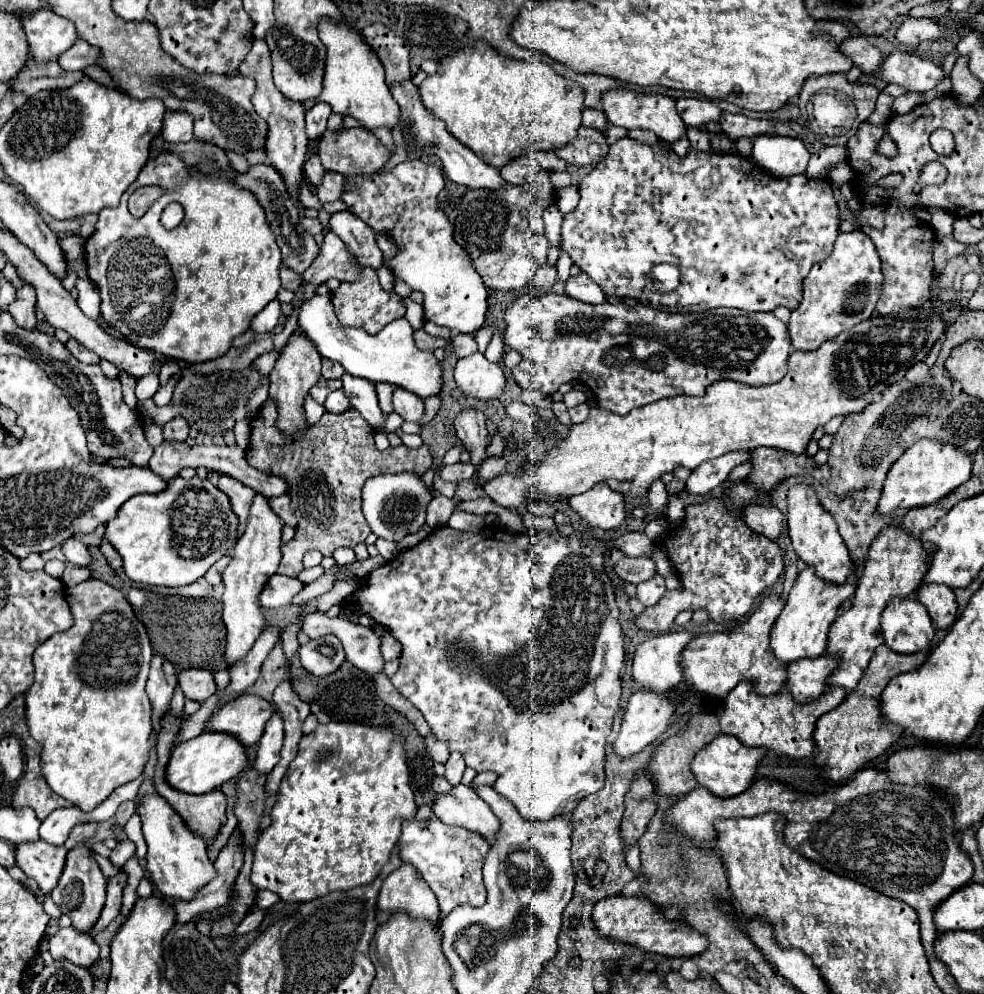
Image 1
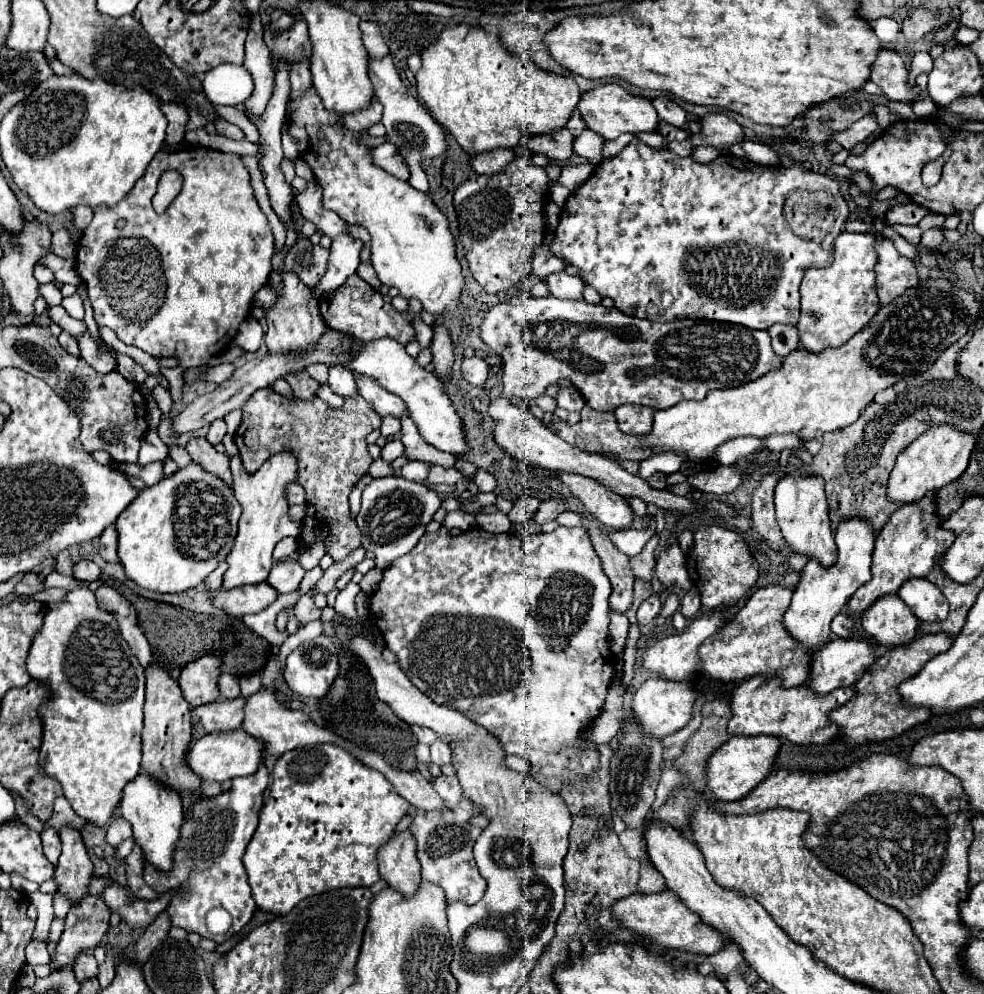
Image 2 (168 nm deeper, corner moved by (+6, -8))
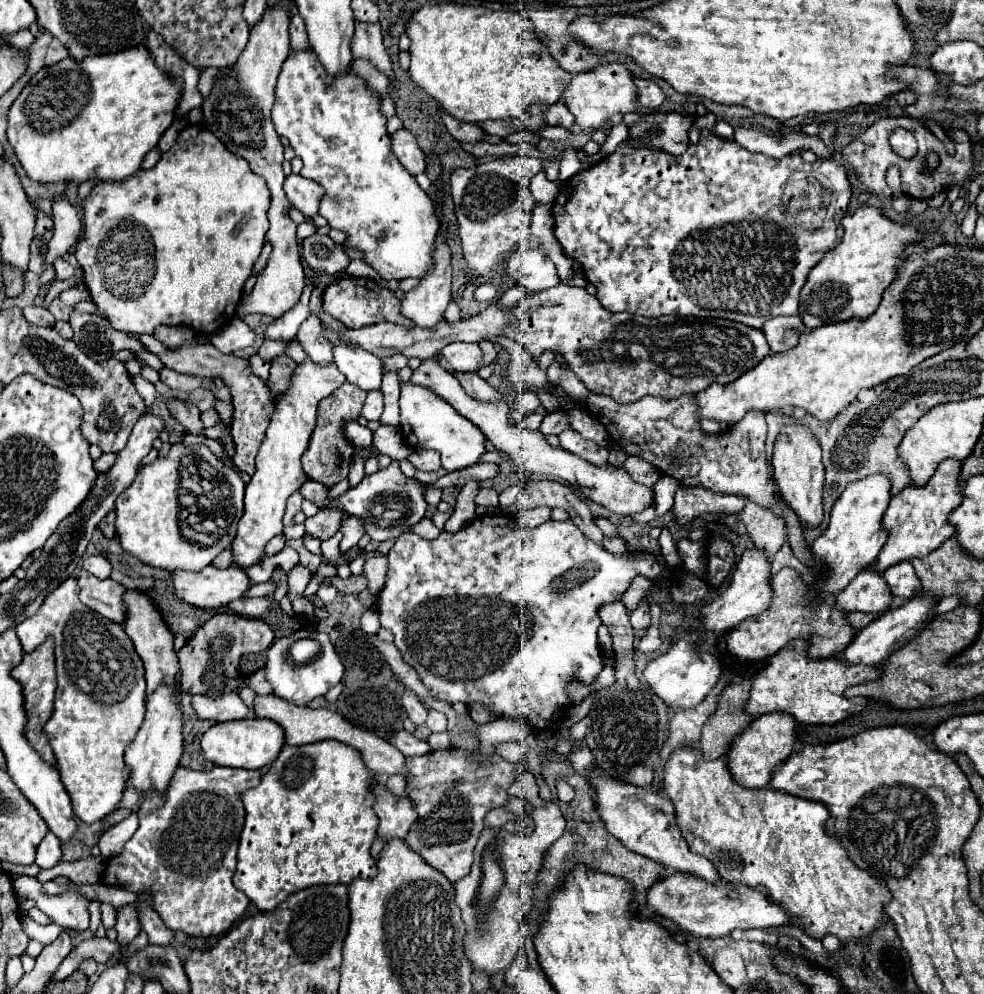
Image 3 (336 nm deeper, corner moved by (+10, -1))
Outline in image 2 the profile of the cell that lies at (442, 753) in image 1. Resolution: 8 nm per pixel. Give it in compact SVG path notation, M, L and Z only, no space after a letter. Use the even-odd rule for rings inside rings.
M412 726L412 732L418 738L418 742L426 742L426 744L432 744L438 738L438 734L434 734L434 730L424 728L424 726Z

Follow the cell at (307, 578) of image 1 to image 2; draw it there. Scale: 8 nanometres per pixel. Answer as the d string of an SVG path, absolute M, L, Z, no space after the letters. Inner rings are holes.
M276 562L266 582L282 594L282 592L298 590L302 578L304 578L304 570L298 562Z

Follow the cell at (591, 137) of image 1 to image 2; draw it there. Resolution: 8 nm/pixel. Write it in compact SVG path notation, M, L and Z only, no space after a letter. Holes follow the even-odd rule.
M566 128L528 138L524 146L528 146L534 154L544 154L558 164L568 162L574 156L574 136Z

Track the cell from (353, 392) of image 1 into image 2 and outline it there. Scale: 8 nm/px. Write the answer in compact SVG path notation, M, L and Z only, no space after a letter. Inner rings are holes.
M330 366L330 376L328 376L328 384L334 390L334 394L342 396L342 398L356 398L358 396L358 386L354 382L354 374L344 368L344 366Z

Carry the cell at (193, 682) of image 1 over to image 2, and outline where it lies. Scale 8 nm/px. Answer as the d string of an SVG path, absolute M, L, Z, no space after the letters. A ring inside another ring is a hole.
M204 656L200 660L190 662L178 678L186 702L192 708L214 702L220 696L218 676L220 676L220 660L216 656Z

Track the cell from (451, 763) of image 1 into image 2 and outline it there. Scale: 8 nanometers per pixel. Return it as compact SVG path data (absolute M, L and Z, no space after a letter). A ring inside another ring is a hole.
M440 738L430 746L430 752L432 752L432 764L436 764L436 766L444 766L444 764L452 762L452 752L450 752L448 744Z

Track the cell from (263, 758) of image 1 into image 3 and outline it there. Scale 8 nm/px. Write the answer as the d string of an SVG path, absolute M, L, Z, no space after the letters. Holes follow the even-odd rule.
M214 765L210 771L194 771L188 767L178 767L170 779L170 789L166 789L166 799L144 799L138 811L138 831L118 855L104 861L100 881L106 885L118 885L132 893L150 895L154 911L172 931L186 931L188 935L198 937L226 933L250 903L248 897L234 887L232 875L236 871L236 849L244 827L244 807L240 797L246 789L256 787L260 779L260 771L250 769L228 769Z

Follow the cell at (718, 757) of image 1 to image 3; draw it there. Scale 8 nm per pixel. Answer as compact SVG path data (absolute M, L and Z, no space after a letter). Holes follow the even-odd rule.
M762 715L762 719L754 719L750 727L746 727L734 739L734 745L728 751L728 767L740 785L748 789L762 789L770 783L776 765L784 763L794 753L794 745L796 723L790 719L790 715Z

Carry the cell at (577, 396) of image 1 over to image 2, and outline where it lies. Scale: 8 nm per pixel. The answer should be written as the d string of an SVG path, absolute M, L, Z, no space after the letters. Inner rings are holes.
M562 386L558 396L556 396L556 402L558 402L560 408L570 410L570 412L580 412L586 404L582 394L578 394L578 390L574 386Z

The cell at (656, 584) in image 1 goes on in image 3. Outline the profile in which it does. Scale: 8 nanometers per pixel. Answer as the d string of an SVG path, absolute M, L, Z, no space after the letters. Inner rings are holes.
M640 605L640 607L630 615L630 623L632 623L634 629L638 629L638 631L646 631L646 629L652 625L648 605Z

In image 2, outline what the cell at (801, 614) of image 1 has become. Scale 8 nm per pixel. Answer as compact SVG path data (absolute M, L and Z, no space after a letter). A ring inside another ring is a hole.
M858 518L844 520L836 532L836 546L838 546L838 562L834 566L822 568L814 558L804 566L804 570L800 572L800 582L792 596L792 604L784 614L784 628L808 652L814 652L816 648L830 642L832 618L840 614L846 602L852 598L852 594L872 578L870 566L872 566L874 534L872 528L868 526L868 520Z

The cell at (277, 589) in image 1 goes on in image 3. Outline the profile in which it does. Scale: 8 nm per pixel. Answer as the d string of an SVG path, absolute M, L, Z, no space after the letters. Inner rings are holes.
M210 565L198 573L172 571L172 581L176 595L182 601L202 609L226 607L230 601L240 599L250 587L250 581L240 567L216 569Z

